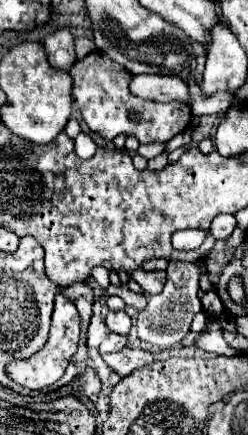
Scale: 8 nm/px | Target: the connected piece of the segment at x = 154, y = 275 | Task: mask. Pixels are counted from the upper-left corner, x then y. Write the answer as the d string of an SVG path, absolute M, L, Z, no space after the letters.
M136 269L130 275L142 287L142 291L146 295L156 295L164 287L164 277L166 277L164 271L144 271L144 269Z

